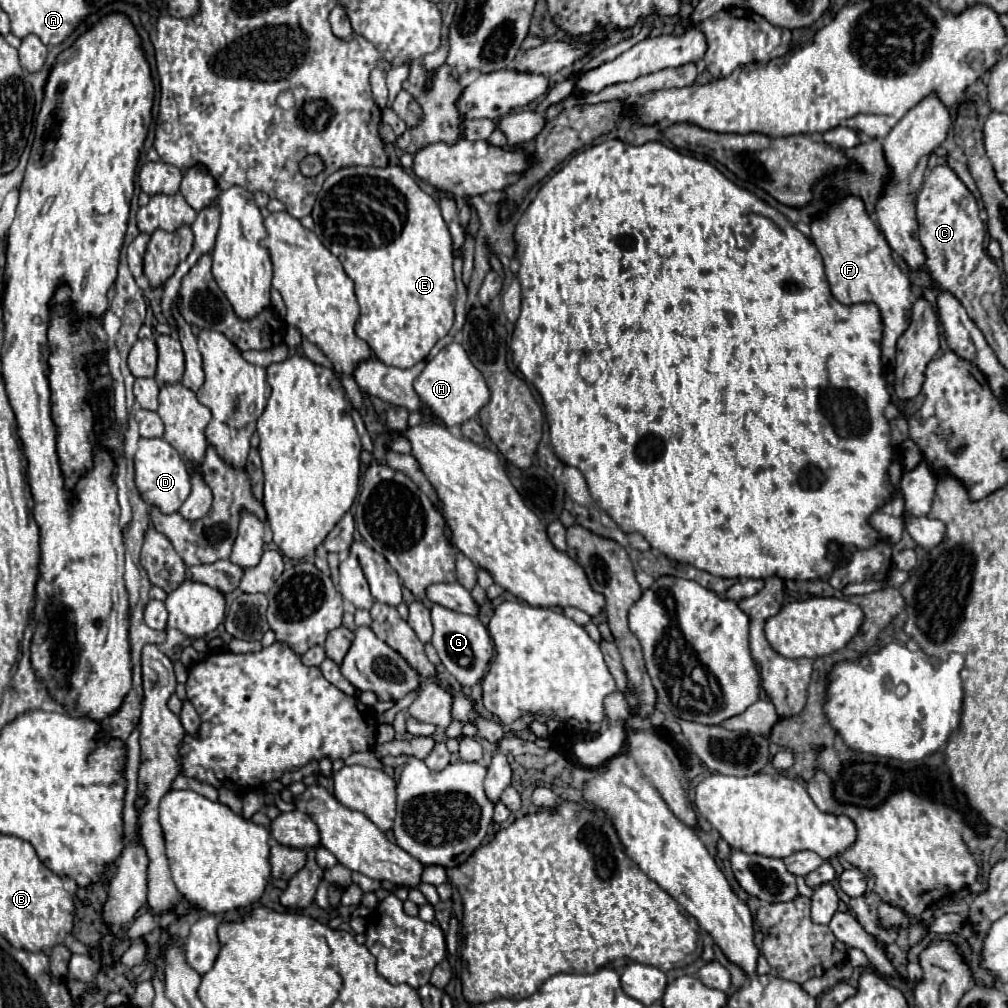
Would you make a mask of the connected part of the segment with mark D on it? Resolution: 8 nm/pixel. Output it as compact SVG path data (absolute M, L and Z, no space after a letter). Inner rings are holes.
M139 439L135 453L135 485L143 501L165 515L177 513L191 493L191 481L181 455L163 439Z

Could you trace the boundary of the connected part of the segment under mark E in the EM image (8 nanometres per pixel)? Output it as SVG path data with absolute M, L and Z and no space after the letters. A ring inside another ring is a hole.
M399 165L395 167L343 167L335 173L331 173L325 183L323 183L323 189L321 189L321 197L317 197L315 201L315 207L313 207L313 219L315 219L315 233L317 237L321 239L323 245L329 245L329 251L339 257L339 261L343 263L343 269L345 273L353 279L355 283L355 295L357 295L357 301L359 301L359 307L361 307L361 313L359 313L359 319L357 319L357 325L355 325L355 333L357 337L361 337L363 341L367 341L367 345L371 347L371 351L375 351L375 357L385 363L385 365L391 365L391 367L401 367L401 369L407 369L407 367L413 367L415 363L419 363L421 359L425 359L429 355L429 351L433 349L433 345L443 339L449 329L453 327L453 321L455 321L455 301L457 301L457 285L455 285L455 275L453 275L453 249L451 249L451 237L449 237L449 231L447 231L447 225L441 217L441 209L439 205L433 201L431 195L427 195L419 185L417 181L407 175Z

